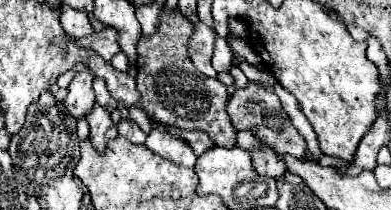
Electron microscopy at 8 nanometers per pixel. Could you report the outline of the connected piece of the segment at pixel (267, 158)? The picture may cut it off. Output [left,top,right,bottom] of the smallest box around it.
[251,143,285,179]

